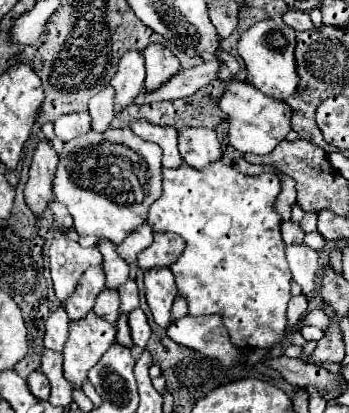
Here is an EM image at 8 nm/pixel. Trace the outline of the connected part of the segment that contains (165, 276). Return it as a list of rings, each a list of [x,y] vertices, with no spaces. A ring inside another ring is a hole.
[[[154,267],[144,273],[144,287],[154,321],[166,329],[170,325],[170,309],[176,297],[174,275],[168,267]]]

